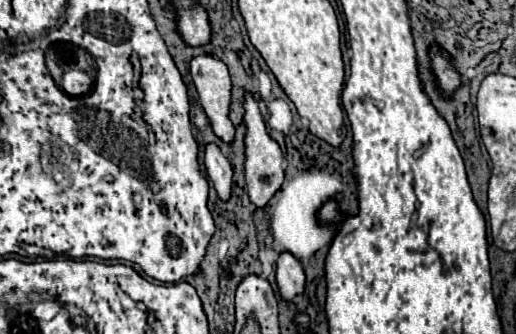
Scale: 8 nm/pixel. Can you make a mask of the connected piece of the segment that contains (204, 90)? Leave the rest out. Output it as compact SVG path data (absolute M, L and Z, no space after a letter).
M197 56L191 60L191 78L213 132L231 144L235 140L235 126L229 118L231 78L227 66L213 56Z

